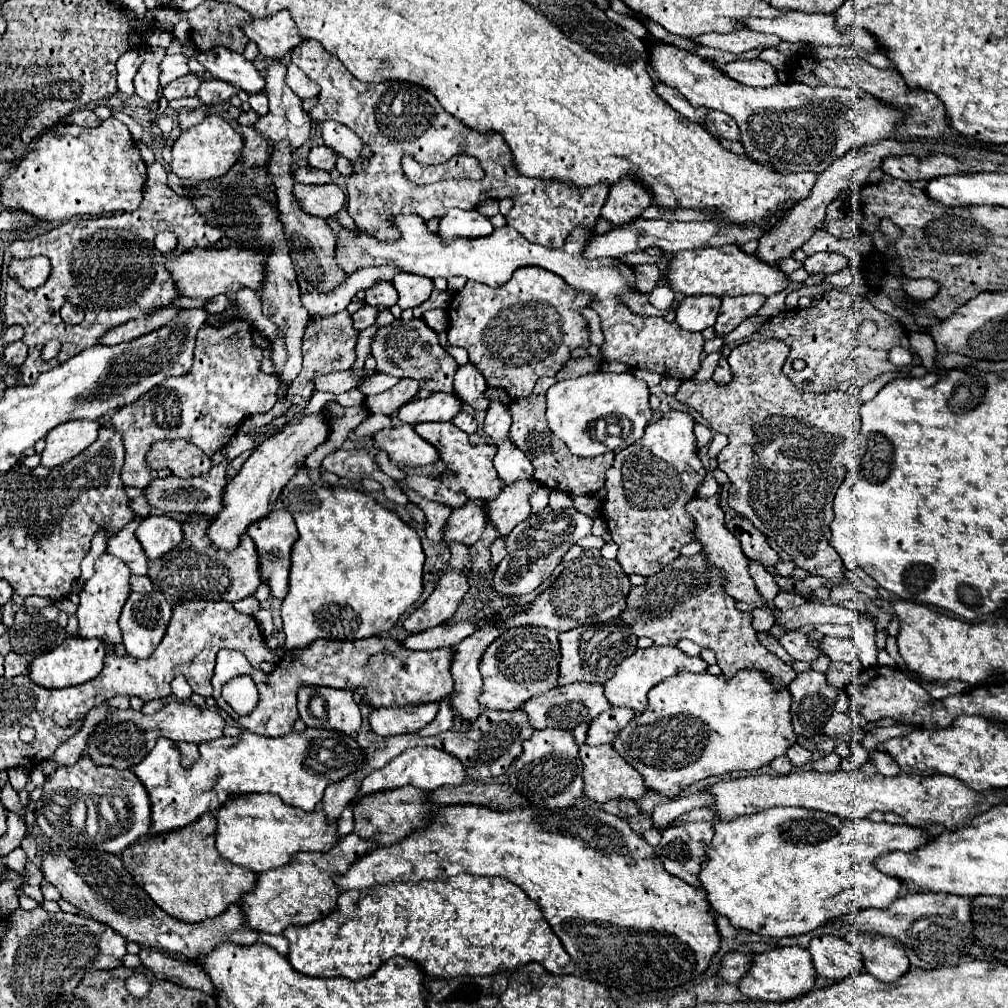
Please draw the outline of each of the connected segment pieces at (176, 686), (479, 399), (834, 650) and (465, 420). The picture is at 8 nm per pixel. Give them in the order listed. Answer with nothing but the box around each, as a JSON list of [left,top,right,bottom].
[[172,677,192,701],[454,365,490,411],[820,637,860,663],[452,411,476,433]]

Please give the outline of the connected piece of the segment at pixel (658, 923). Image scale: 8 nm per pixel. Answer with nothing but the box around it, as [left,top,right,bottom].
[334,805,720,995]

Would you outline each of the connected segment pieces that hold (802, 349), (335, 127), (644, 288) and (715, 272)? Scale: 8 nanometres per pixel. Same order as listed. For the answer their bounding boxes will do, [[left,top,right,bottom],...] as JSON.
[[750,291,910,393],[318,121,364,163],[634,265,662,293],[666,245,790,297]]

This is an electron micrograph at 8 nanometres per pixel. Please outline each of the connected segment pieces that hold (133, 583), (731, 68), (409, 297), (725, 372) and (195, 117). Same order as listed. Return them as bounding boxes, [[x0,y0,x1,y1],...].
[[130,575,152,593],[718,59,778,87],[394,273,434,309],[714,345,736,385],[178,105,208,131]]

